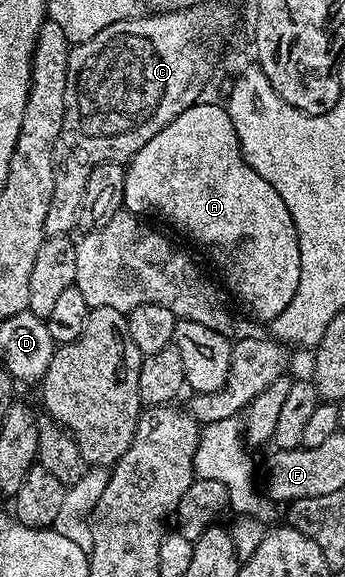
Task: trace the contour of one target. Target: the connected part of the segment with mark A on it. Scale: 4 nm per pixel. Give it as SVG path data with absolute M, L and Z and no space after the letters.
M198 102L192 104L175 122L163 126L143 150L139 150L124 165L123 208L135 216L150 218L162 216L177 228L189 232L197 244L205 247L215 267L221 271L225 284L249 307L257 320L272 322L295 298L299 286L301 263L299 262L299 238L283 198L245 160L235 126L228 111L217 104Z

